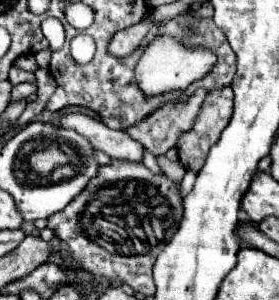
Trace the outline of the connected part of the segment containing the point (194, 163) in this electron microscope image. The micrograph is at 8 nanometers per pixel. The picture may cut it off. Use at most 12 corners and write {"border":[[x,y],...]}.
{"border":[[231,87],[209,91],[177,151],[199,173],[233,115]]}

